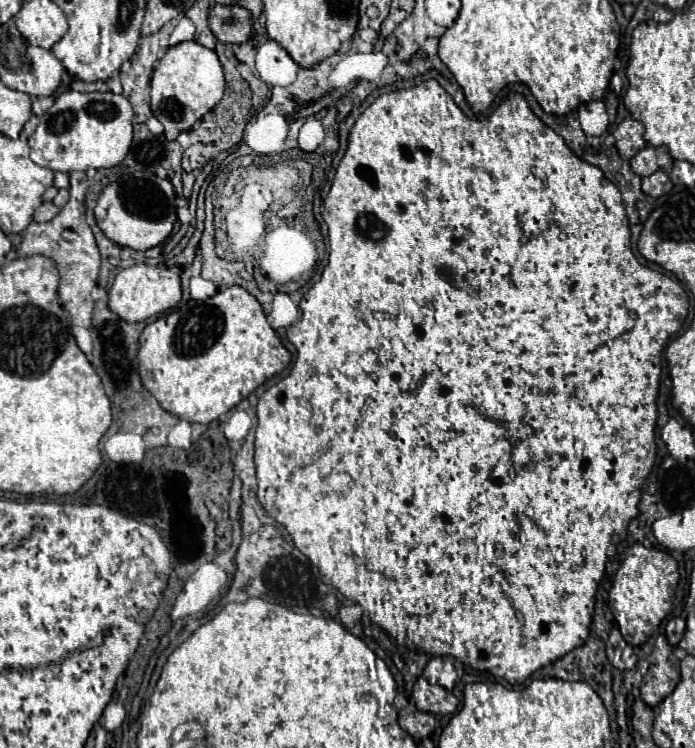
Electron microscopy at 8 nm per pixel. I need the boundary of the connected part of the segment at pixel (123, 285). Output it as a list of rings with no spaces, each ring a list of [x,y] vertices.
[[[135,264],[125,270],[121,270],[111,288],[109,288],[109,310],[121,316],[125,322],[145,322],[153,316],[161,316],[163,312],[177,306],[181,300],[181,280],[175,272],[171,272],[167,266],[147,266],[147,264]]]

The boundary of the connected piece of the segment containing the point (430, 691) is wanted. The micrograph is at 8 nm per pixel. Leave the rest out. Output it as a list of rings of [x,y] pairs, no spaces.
[[[419,678],[415,682],[413,702],[421,712],[431,712],[431,714],[453,714],[459,704],[453,692],[441,686],[433,686],[425,678]]]

